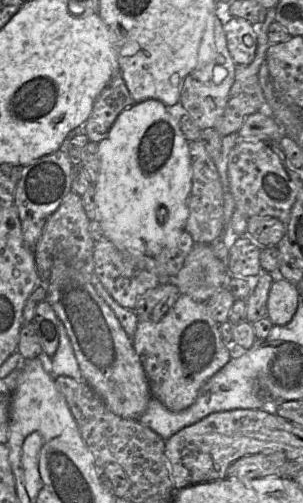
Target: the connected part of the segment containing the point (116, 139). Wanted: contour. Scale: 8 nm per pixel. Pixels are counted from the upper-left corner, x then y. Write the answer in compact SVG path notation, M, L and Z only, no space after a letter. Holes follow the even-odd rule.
M159 100L135 102L117 116L107 137L98 143L98 153L100 168L95 195L97 221L100 222L104 236L121 250L141 252L152 257L164 248L176 246L189 216L192 188L189 142L180 129L179 120L175 119ZM160 206L167 208L163 222L158 221L157 212Z

